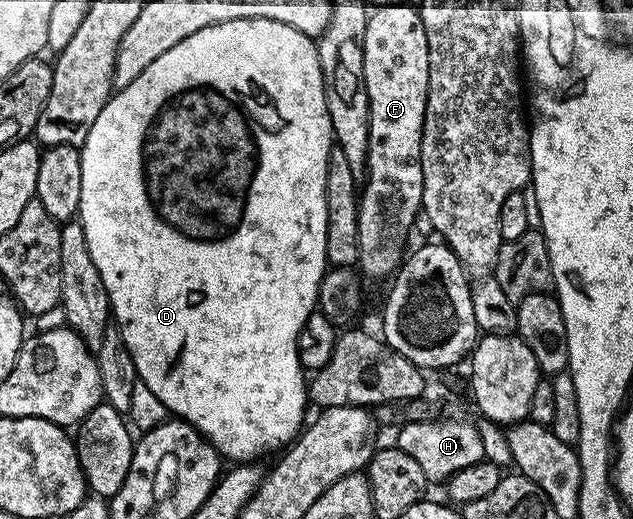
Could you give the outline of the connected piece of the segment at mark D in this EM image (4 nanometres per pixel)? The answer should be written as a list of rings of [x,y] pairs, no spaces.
[[[242,18],[222,22],[214,26],[206,26],[190,38],[182,38],[178,46],[170,46],[162,58],[154,58],[130,86],[113,91],[109,100],[102,106],[102,112],[90,127],[83,147],[80,148],[82,158],[82,198],[80,199],[80,211],[78,219],[82,230],[86,234],[86,246],[90,249],[90,258],[94,258],[94,266],[98,266],[98,274],[102,274],[102,286],[106,286],[108,306],[114,327],[122,334],[122,342],[126,342],[126,350],[130,350],[130,358],[134,358],[136,375],[154,395],[166,405],[173,417],[182,419],[187,424],[193,424],[200,435],[205,436],[213,444],[221,457],[232,459],[232,462],[252,462],[255,456],[264,456],[275,448],[287,449],[288,445],[300,435],[305,427],[304,411],[310,408],[308,399],[308,385],[306,373],[298,358],[298,334],[311,312],[317,311],[320,299],[320,283],[326,271],[328,259],[326,258],[326,162],[330,150],[334,146],[332,139],[332,127],[330,126],[330,114],[326,110],[326,94],[322,86],[322,72],[316,53],[316,40],[313,37],[302,34],[282,22],[274,22],[266,18]]]

